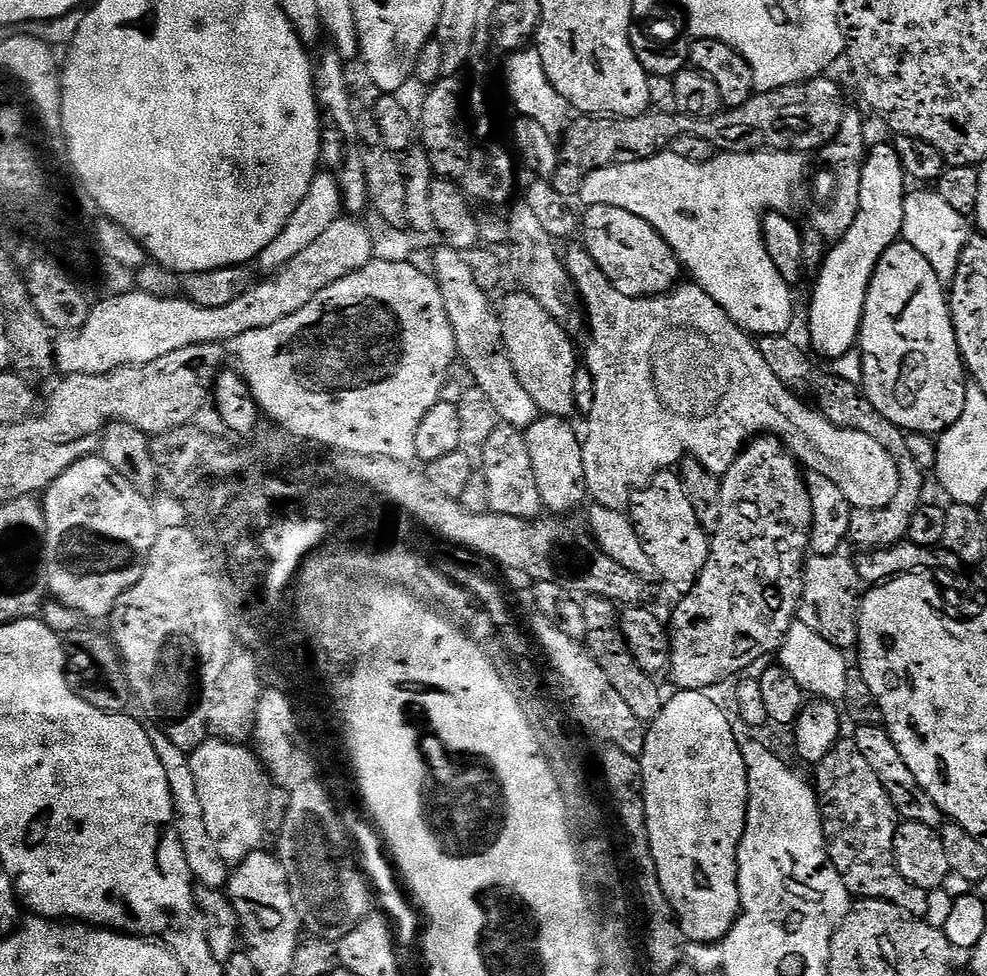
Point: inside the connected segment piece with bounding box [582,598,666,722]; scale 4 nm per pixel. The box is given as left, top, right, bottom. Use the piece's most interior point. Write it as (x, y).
(606, 643)

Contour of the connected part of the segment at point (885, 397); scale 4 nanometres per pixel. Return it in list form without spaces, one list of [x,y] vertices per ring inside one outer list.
[[[907,242],[891,244],[882,254],[876,267],[870,290],[866,294],[864,324],[860,327],[858,353],[864,363],[862,391],[868,401],[894,426],[903,428],[905,433],[936,432],[943,434],[955,426],[968,401],[969,377],[966,375],[964,359],[960,357],[960,347],[956,341],[956,331],[952,325],[950,296],[945,281],[926,262],[914,246]]]

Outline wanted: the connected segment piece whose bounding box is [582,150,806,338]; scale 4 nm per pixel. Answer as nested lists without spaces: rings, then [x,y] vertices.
[[[671,150],[661,152],[654,158],[646,158],[645,160],[635,160],[629,164],[612,164],[609,168],[600,168],[597,172],[593,172],[591,176],[585,178],[582,185],[582,193],[584,192],[585,205],[591,206],[614,206],[615,208],[628,208],[630,214],[638,214],[638,218],[642,218],[646,222],[650,222],[650,226],[654,226],[654,230],[658,230],[658,234],[668,245],[671,246],[672,252],[680,260],[683,269],[688,272],[691,279],[702,289],[707,292],[710,298],[714,298],[714,302],[718,302],[718,306],[722,306],[722,310],[726,310],[726,314],[733,322],[745,332],[753,337],[761,336],[783,336],[789,331],[788,327],[792,324],[792,292],[793,289],[784,281],[782,274],[778,274],[778,266],[774,266],[774,262],[770,258],[768,248],[764,245],[764,217],[769,212],[791,213],[792,207],[796,204],[796,199],[800,196],[800,191],[805,191],[806,178],[804,182],[804,160],[805,157],[799,152],[725,152],[717,154],[710,162],[699,164],[698,162],[686,162],[686,158],[678,158]]]

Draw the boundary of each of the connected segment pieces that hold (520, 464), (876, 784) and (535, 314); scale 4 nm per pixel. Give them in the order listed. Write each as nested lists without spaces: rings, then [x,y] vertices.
[[[501,422],[484,444],[482,455],[482,471],[488,483],[489,509],[498,514],[510,514],[510,518],[537,519],[541,515],[544,503],[538,494],[538,482],[534,478],[530,450],[526,450],[524,432]]]
[[[844,738],[832,747],[832,752],[815,765],[816,780],[814,787],[820,801],[822,815],[826,825],[826,835],[830,845],[830,855],[836,865],[838,874],[844,879],[844,885],[853,897],[862,900],[885,900],[897,904],[912,916],[924,918],[927,914],[929,893],[925,889],[914,886],[902,878],[896,865],[896,829],[898,813],[890,794],[886,794],[886,786],[882,786],[882,778],[874,774],[874,766],[866,762],[862,750],[858,750],[855,739]]]
[[[519,290],[505,302],[500,317],[500,330],[504,350],[508,354],[508,361],[514,366],[514,374],[518,374],[518,382],[522,382],[522,390],[534,398],[536,408],[546,416],[571,417],[571,412],[576,408],[576,360],[578,364],[578,352],[572,345],[570,337],[564,333],[561,321],[552,316],[538,302],[538,298],[530,298],[530,294]]]

